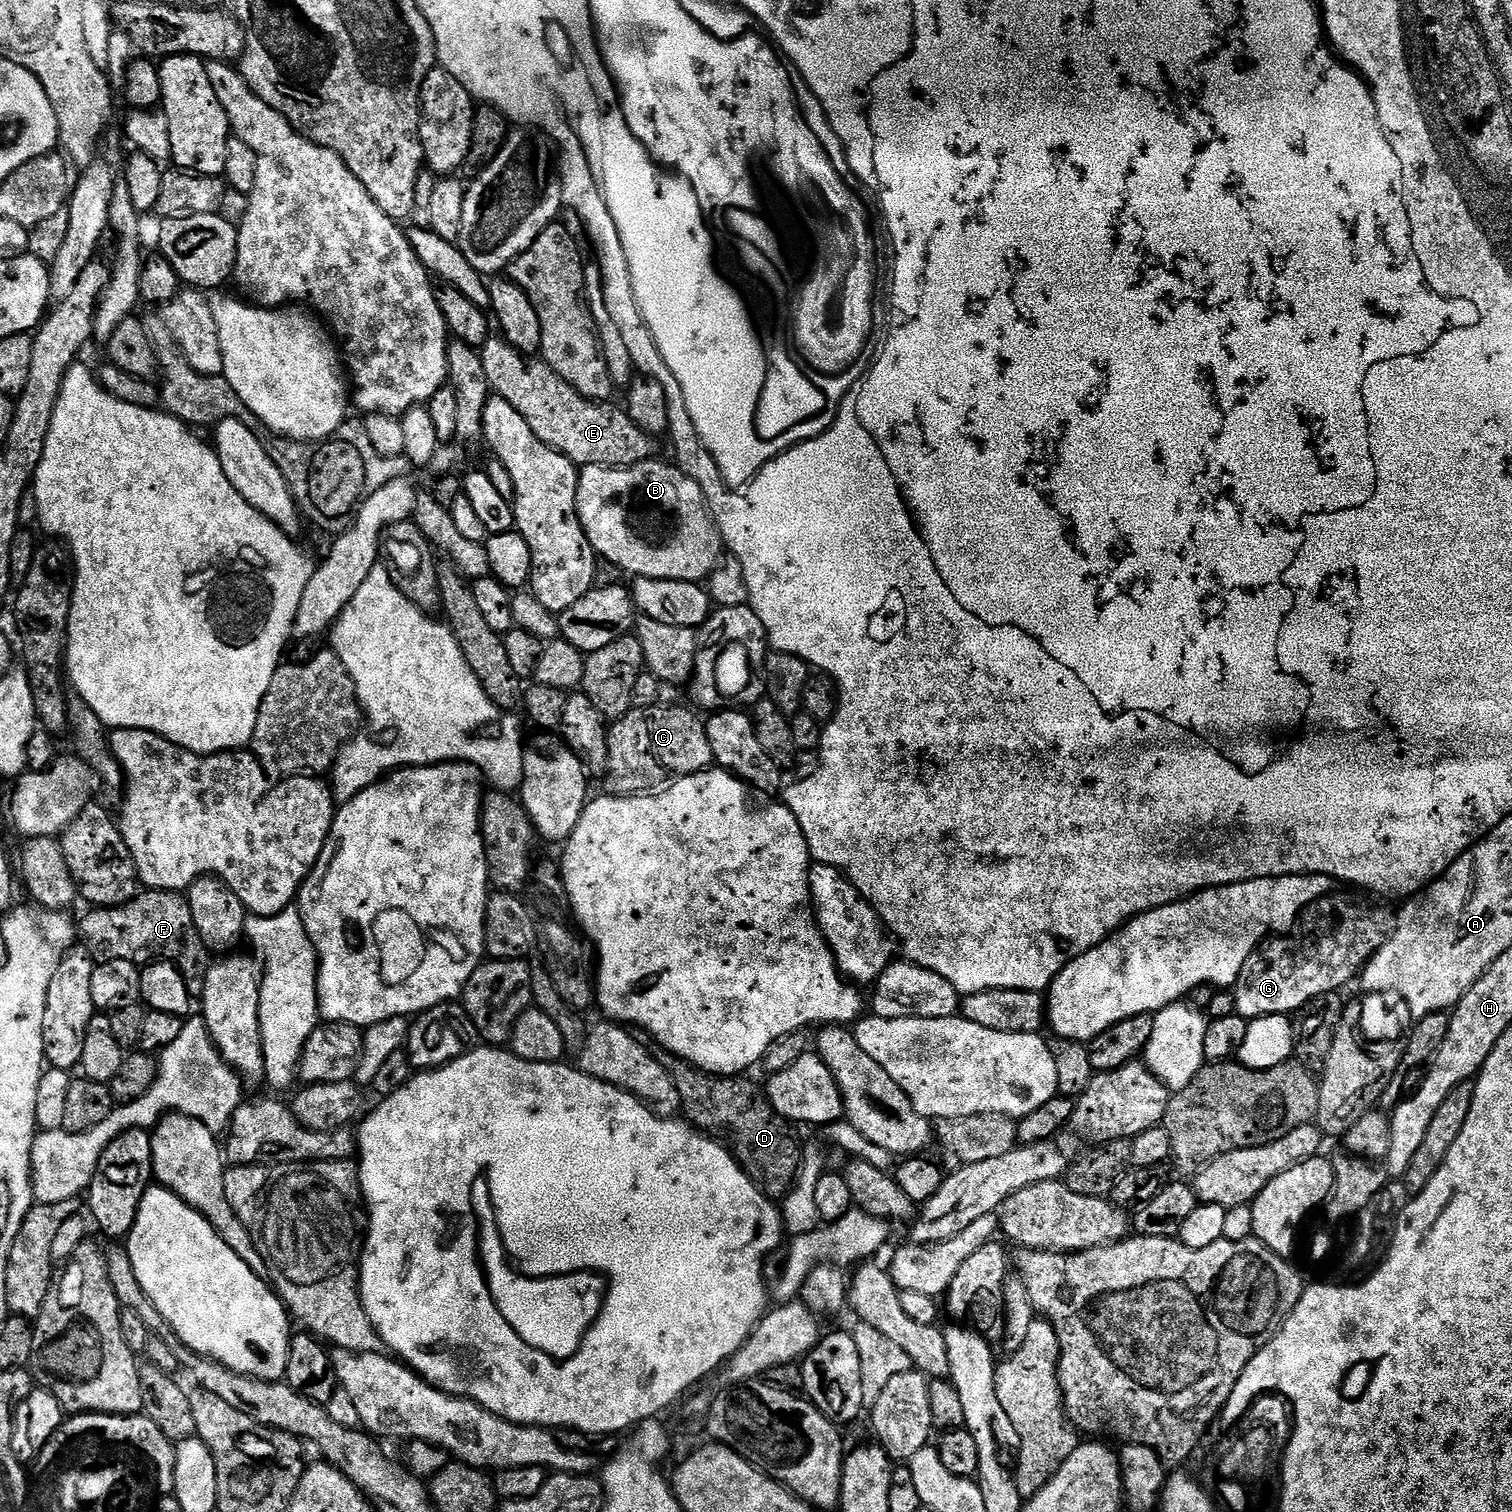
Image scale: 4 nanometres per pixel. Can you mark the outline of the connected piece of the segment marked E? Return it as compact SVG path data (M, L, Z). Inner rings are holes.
M496 334L489 337L487 343L480 349L486 378L491 386L491 391L502 397L522 418L526 418L526 426L538 434L546 446L558 450L566 458L570 458L573 464L583 466L585 464L603 464L605 468L628 468L631 464L640 464L642 461L655 457L655 439L650 438L638 428L623 407L615 408L615 403L587 400L570 382L566 382L543 359L533 358L531 355L518 351L513 344L509 344L503 335Z

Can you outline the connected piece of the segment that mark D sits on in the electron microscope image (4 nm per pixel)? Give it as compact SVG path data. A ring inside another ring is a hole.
M657 1047L654 1055L674 1082L688 1123L727 1148L740 1163L740 1169L769 1200L783 1201L785 1195L791 1192L802 1167L800 1136L792 1121L782 1118L782 1114L774 1110L765 1089L747 1080L749 1077L744 1074L716 1076L713 1072L703 1072L662 1047Z

